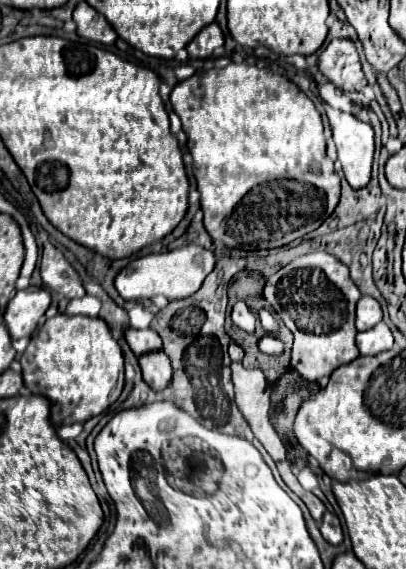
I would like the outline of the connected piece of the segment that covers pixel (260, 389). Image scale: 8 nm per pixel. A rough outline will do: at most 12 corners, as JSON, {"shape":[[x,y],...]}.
{"shape":[[231,363],[235,403],[273,457],[285,485],[321,523],[323,505],[301,489],[269,421],[271,385],[259,369]]}

